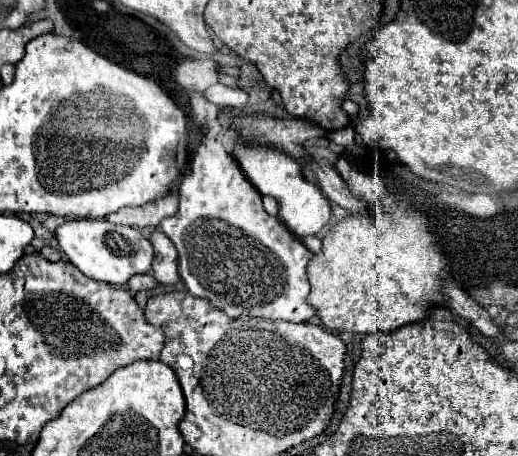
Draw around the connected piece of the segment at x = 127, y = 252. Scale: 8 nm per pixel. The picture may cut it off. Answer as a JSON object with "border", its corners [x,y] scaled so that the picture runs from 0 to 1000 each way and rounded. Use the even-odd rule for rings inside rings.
{"border":[[[129,480],[110,507],[110,529],[125,564],[172,612],[241,625],[264,599],[288,599],[295,572],[295,537],[264,498],[218,493],[203,480]]]}

